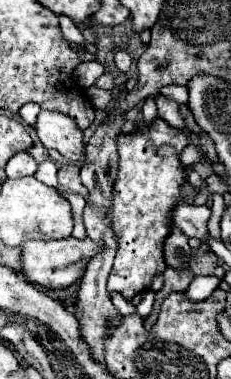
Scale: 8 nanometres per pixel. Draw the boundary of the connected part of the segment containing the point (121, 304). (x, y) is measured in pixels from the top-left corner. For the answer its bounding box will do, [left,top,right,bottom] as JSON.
[111,294,135,316]

